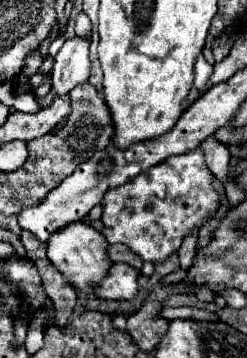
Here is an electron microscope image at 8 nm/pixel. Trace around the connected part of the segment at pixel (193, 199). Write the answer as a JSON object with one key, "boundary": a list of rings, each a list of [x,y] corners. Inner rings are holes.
{"boundary":[[[196,147],[194,151],[188,151],[186,155],[172,155],[170,159],[158,163],[150,171],[138,175],[130,183],[124,183],[122,187],[110,189],[102,199],[102,221],[104,221],[104,237],[108,243],[124,243],[134,253],[138,253],[144,261],[160,263],[168,259],[172,253],[176,253],[184,241],[184,237],[200,227],[204,221],[208,221],[216,209],[218,209],[218,191],[214,187],[216,175],[206,167],[204,151],[202,147]]]}

